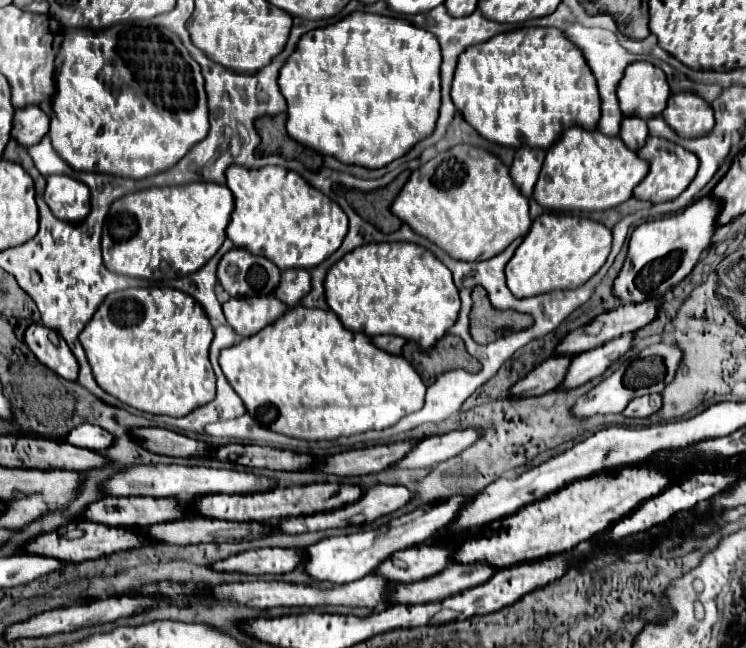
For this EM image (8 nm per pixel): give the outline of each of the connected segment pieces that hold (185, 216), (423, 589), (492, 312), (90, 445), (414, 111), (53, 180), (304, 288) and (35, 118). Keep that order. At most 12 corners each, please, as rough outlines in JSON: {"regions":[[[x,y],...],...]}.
{"regions":[[[214,182],[112,202],[108,270],[170,280],[222,246],[234,194]],[[456,564],[416,584],[396,584],[394,604],[438,602],[492,578],[488,564]],[[482,286],[472,290],[470,332],[490,344],[533,324],[530,314],[492,308]],[[80,424],[56,442],[100,452],[112,434],[92,424]],[[352,12],[282,66],[290,138],[382,168],[434,132],[438,40]],[[48,176],[52,214],[78,222],[90,212],[90,190],[70,176]],[[308,270],[282,272],[276,296],[296,306],[312,288]],[[38,106],[18,108],[12,138],[34,146],[48,134]]]}

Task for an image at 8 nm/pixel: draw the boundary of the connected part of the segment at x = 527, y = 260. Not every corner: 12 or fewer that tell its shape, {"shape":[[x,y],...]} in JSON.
{"shape":[[546,212],[506,264],[516,298],[578,288],[602,268],[604,224]]}

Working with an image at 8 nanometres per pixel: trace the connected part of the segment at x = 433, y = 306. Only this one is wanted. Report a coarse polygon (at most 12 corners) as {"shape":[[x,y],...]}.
{"shape":[[372,242],[328,270],[348,330],[424,350],[460,312],[452,272],[412,242]]}

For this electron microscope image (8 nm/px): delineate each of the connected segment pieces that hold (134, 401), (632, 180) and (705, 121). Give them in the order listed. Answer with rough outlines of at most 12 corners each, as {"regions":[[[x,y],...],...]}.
{"regions":[[[158,286],[80,332],[98,386],[176,418],[214,400],[212,324]],[[574,126],[548,148],[534,198],[608,210],[648,162],[618,136]],[[694,92],[672,94],[662,116],[684,138],[714,128],[712,106]]]}

